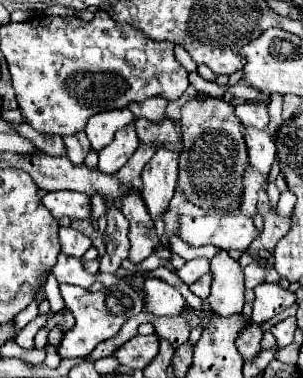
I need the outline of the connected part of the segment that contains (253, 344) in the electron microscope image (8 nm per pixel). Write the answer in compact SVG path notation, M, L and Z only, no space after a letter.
M251 324L251 328L247 328L247 332L239 334L237 340L237 350L245 360L255 358L261 352L261 338L263 338L263 330L259 324Z

